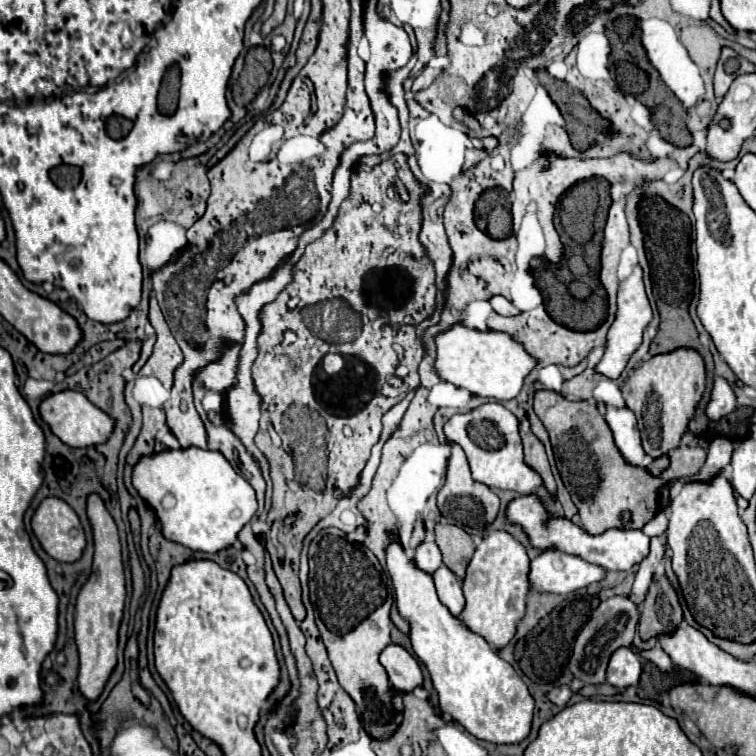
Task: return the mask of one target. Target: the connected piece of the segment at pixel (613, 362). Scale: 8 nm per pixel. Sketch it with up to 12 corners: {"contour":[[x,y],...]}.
{"contour":[[636,265],[596,371],[616,379],[652,319]]}

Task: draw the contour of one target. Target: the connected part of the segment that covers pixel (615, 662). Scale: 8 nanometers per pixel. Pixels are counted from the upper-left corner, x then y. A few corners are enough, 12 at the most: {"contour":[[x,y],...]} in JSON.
{"contour":[[624,647],[606,669],[606,683],[626,689],[638,683],[642,663]]}

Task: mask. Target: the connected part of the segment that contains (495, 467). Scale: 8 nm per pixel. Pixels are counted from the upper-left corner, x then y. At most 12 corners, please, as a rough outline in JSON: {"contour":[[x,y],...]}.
{"contour":[[500,403],[444,425],[474,481],[530,493],[542,477],[524,461],[518,419]]}

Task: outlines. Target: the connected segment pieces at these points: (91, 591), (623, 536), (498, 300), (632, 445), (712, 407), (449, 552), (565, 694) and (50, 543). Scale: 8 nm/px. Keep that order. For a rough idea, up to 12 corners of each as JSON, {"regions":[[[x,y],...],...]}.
{"regions":[[[96,493],[90,577],[76,597],[80,691],[116,665],[126,585],[116,523]],[[538,495],[506,505],[530,545],[628,571],[648,555],[634,529],[592,535],[556,517]],[[492,295],[492,309],[500,315],[518,315],[518,311],[506,297]],[[604,405],[616,447],[644,467],[644,449],[632,409]],[[716,377],[706,417],[720,421],[736,409],[732,387]],[[436,525],[444,565],[464,579],[474,555],[470,535],[456,525]],[[568,685],[552,688],[548,699],[564,707],[572,697]],[[40,501],[32,531],[62,563],[78,561],[86,537],[74,509]]]}

